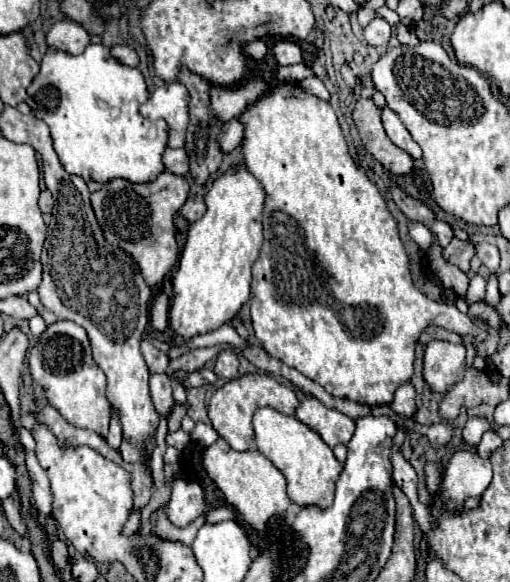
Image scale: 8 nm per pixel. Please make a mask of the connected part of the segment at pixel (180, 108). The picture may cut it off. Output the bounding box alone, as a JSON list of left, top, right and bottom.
[141,81,191,147]

